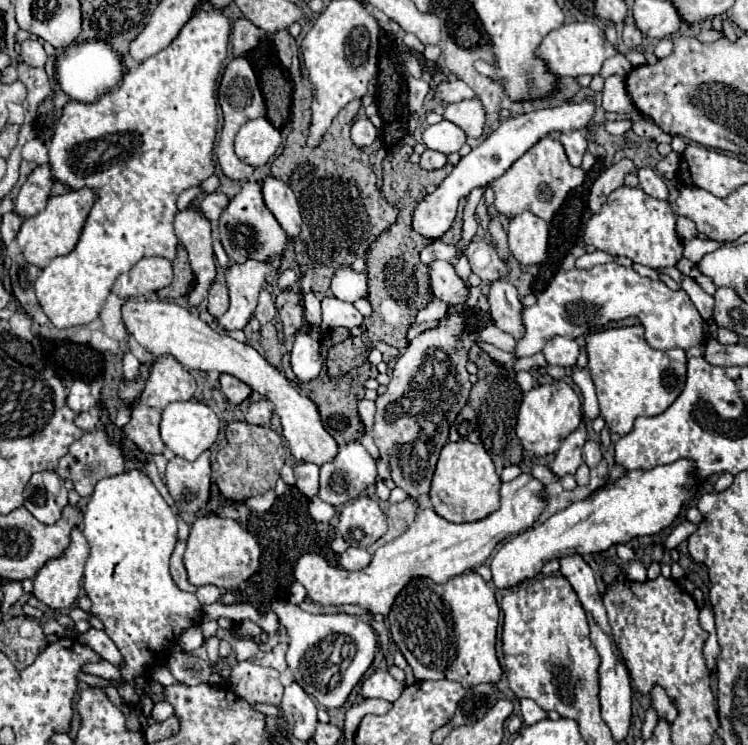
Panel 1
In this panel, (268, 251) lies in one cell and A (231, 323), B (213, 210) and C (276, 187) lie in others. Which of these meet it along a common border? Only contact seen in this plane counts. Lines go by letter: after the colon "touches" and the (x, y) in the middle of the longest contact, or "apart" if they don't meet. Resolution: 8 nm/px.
A: touches (252, 259)
B: touches (222, 211)
C: touches (271, 211)

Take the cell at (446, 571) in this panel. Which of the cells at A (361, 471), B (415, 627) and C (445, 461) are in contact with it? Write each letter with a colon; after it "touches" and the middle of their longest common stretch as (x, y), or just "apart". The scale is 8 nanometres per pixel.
A: apart
B: touches (429, 579)
C: touches (468, 521)

